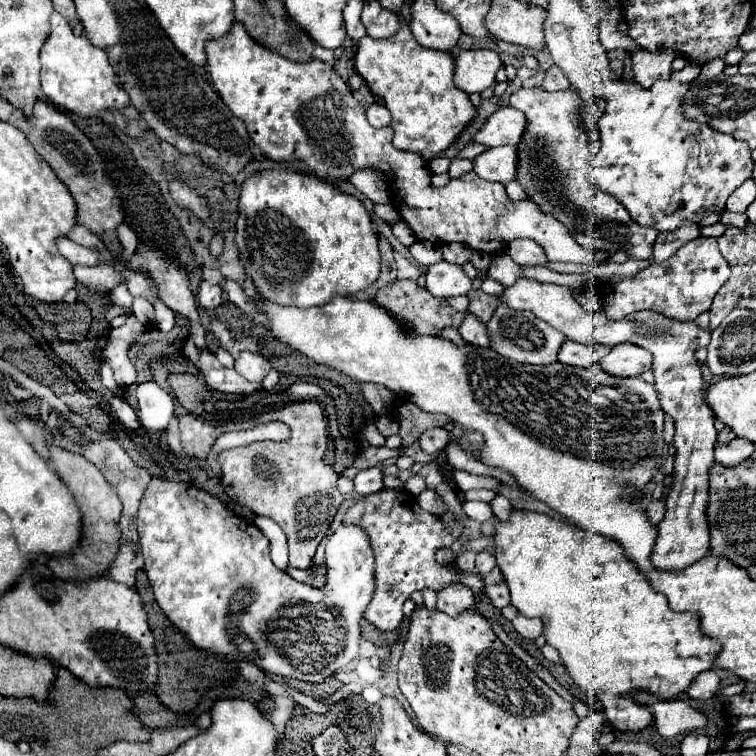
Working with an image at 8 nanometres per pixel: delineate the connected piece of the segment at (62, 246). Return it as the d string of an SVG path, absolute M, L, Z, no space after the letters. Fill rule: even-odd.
M59 236L57 240L59 252L71 262L71 264L81 264L81 266L97 266L101 260L101 252L97 248L87 248L81 244L71 242L67 236Z

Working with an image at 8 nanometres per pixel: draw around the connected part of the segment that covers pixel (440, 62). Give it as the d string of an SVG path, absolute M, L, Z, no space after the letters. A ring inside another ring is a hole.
M401 14L399 26L399 32L391 38L377 40L363 36L357 42L355 70L391 112L391 128L395 130L393 146L419 152L425 160L431 160L459 136L469 120L475 118L475 106L471 104L469 94L457 90L453 84L453 54L419 46L411 36L409 22Z

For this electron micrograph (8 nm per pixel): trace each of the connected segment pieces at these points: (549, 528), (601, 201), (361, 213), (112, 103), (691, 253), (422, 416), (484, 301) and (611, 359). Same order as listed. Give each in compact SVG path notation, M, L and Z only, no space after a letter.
M511 510L509 518L505 522L497 520L495 522L495 532L493 532L493 540L495 540L495 550L493 550L493 556L497 560L497 566L511 590L511 604L523 614L523 616L537 616L543 620L545 624L545 630L543 630L543 636L547 638L547 644L551 644L553 648L559 650L561 654L561 660L565 664L565 668L569 670L573 682L577 686L581 686L583 690L595 694L601 704L603 704L603 710L605 710L605 716L607 720L621 732L637 732L637 730L643 730L645 726L651 724L653 720L653 704L655 702L661 702L661 700L671 700L673 696L681 694L683 690L687 690L687 686L691 684L691 680L703 672L703 670L709 670L713 668L713 656L715 652L719 652L719 644L715 644L711 638L703 636L699 632L699 618L693 616L691 612L673 612L669 608L669 602L663 594L655 592L653 588L649 588L649 582L647 578L635 568L633 562L629 562L627 558L623 558L623 550L619 550L619 544L609 540L609 538L603 538L599 534L593 534L593 532L583 532L583 528L577 528L577 526L571 526L567 522L561 522L557 518L551 518L547 514L537 514L537 512L529 512L529 510Z
M519 88L509 96L509 106L521 110L527 120L523 138L517 144L515 176L515 182L519 182L527 192L527 200L535 202L541 212L551 214L555 220L565 224L575 242L583 248L603 250L607 254L627 250L633 258L647 260L659 234L657 228L637 224L615 196L599 190L595 182L589 182L583 176L575 178L573 152L569 154L567 146L589 146L581 114L585 102L579 92L573 88L557 92L547 92L543 88Z
M261 170L251 174L243 184L241 184L241 194L239 194L239 216L237 216L237 252L239 252L239 260L245 268L245 274L255 282L255 286L259 286L261 294L269 300L275 300L283 306L297 306L297 308L313 308L313 306L323 306L327 302L331 302L337 294L343 296L351 296L359 290L369 288L377 276L379 276L379 268L381 268L381 258L379 258L379 250L377 250L377 232L373 232L371 226L371 216L365 210L365 206L351 194L345 194L341 190L337 190L335 186L331 186L329 182L315 178L313 174L307 172L299 172L299 170Z
M51 14L51 32L41 48L41 88L49 102L75 112L81 118L97 116L101 110L123 108L129 104L127 92L119 86L117 74L109 64L107 54L93 46L83 34L75 34L69 22L59 14Z
M699 236L687 244L683 244L669 260L661 264L651 264L645 270L637 272L631 278L611 276L603 282L605 290L605 314L613 320L629 316L637 310L653 310L663 312L663 316L677 322L691 322L699 314L709 312L711 302L719 288L727 282L729 264L723 260L723 254L717 248L715 238Z
M407 400L397 402L397 406L393 408L393 416L401 424L399 434L403 436L403 446L409 446L409 444L417 442L417 438L423 430L447 424L447 416L433 416L433 414L421 412L417 406L413 406Z
M473 290L469 294L469 310L479 316L483 322L489 322L491 316L495 314L495 308L499 306L499 300L497 296L489 296L481 290Z
M617 344L601 358L601 368L613 376L639 376L651 370L651 352L637 348L635 344Z

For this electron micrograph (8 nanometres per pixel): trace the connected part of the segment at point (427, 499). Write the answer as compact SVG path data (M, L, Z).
M423 490L423 492L417 496L417 500L419 500L419 506L421 506L425 512L429 512L429 514L443 514L443 512L447 510L447 506L443 504L443 500L441 500L433 490Z

